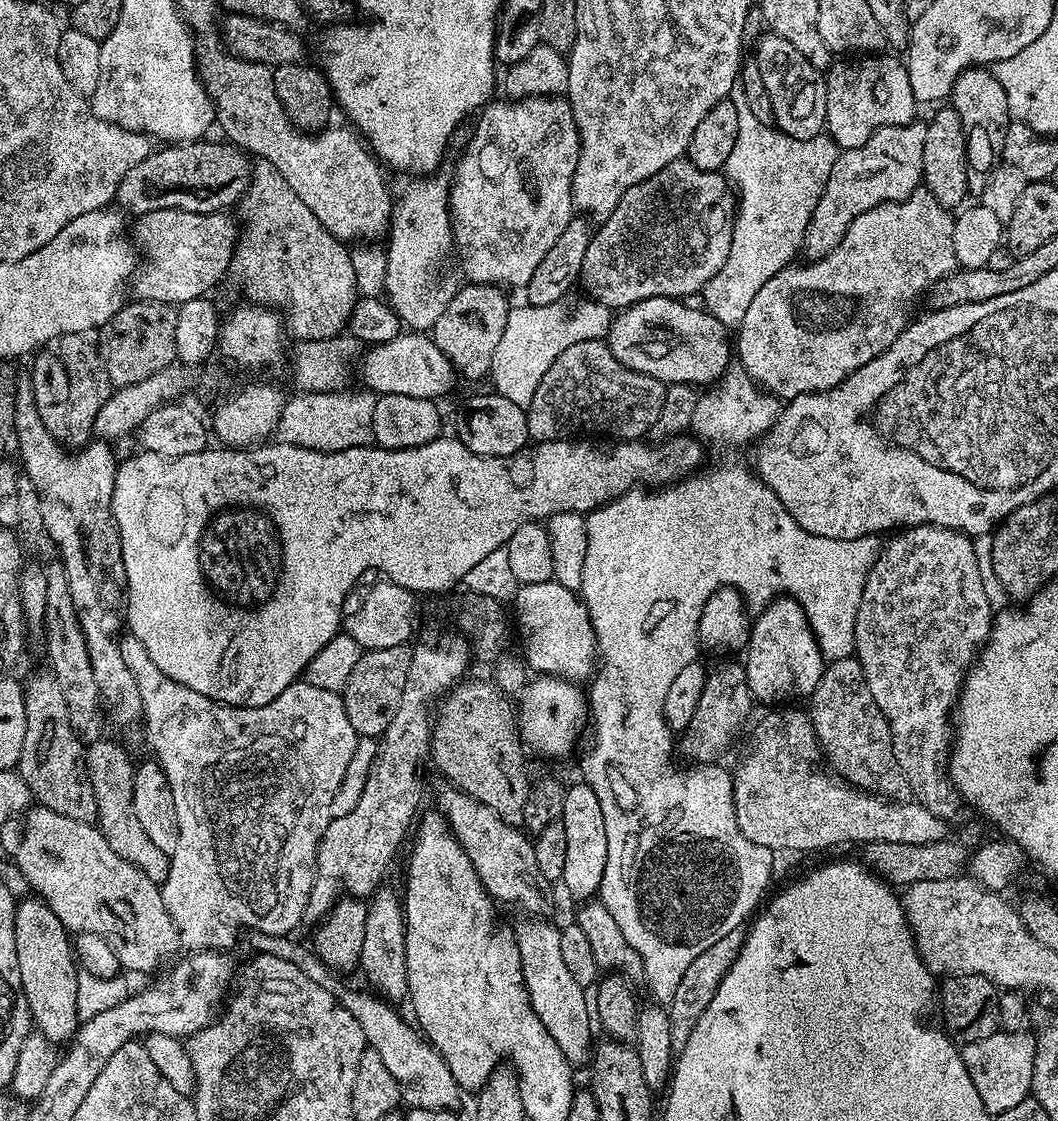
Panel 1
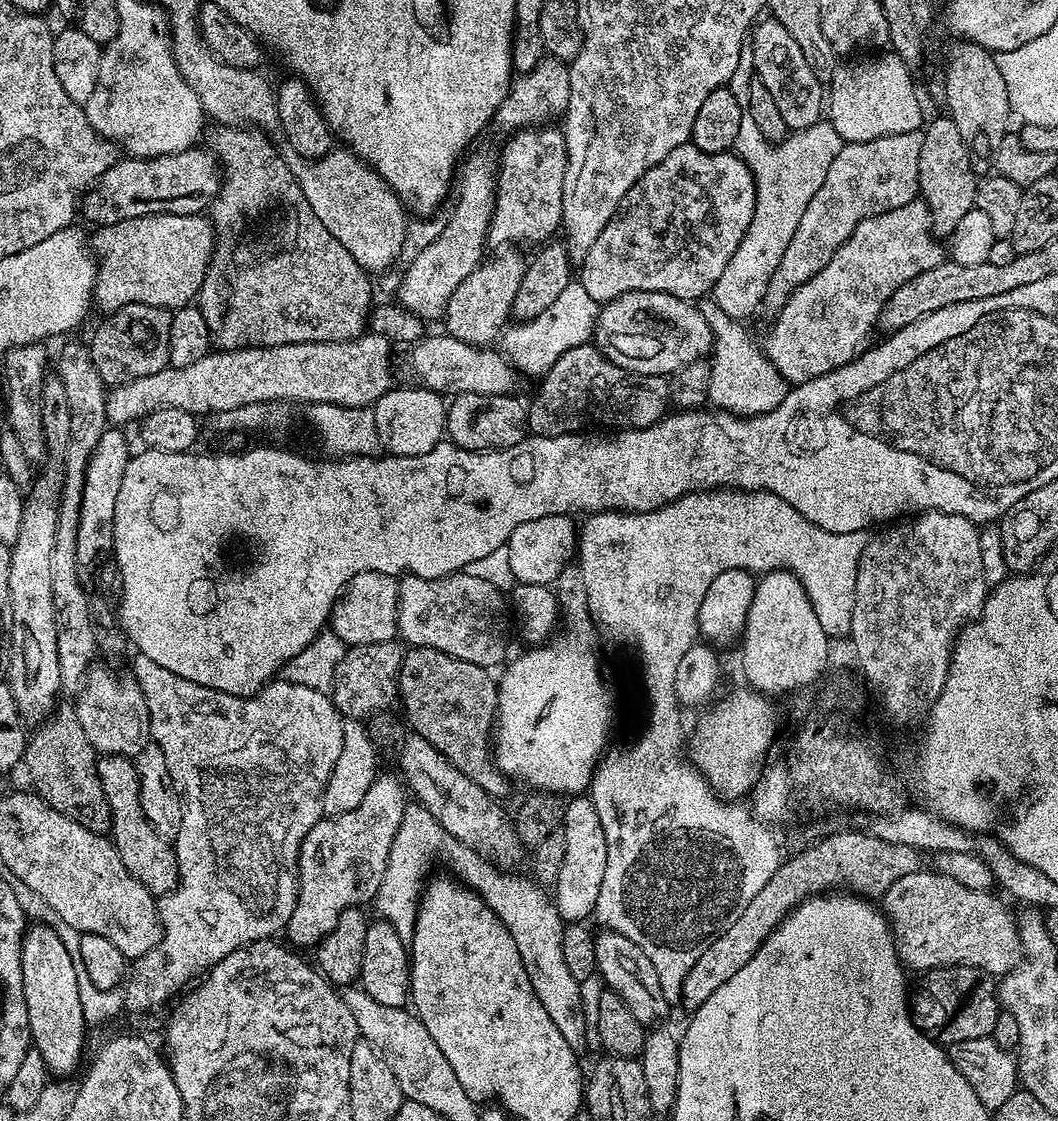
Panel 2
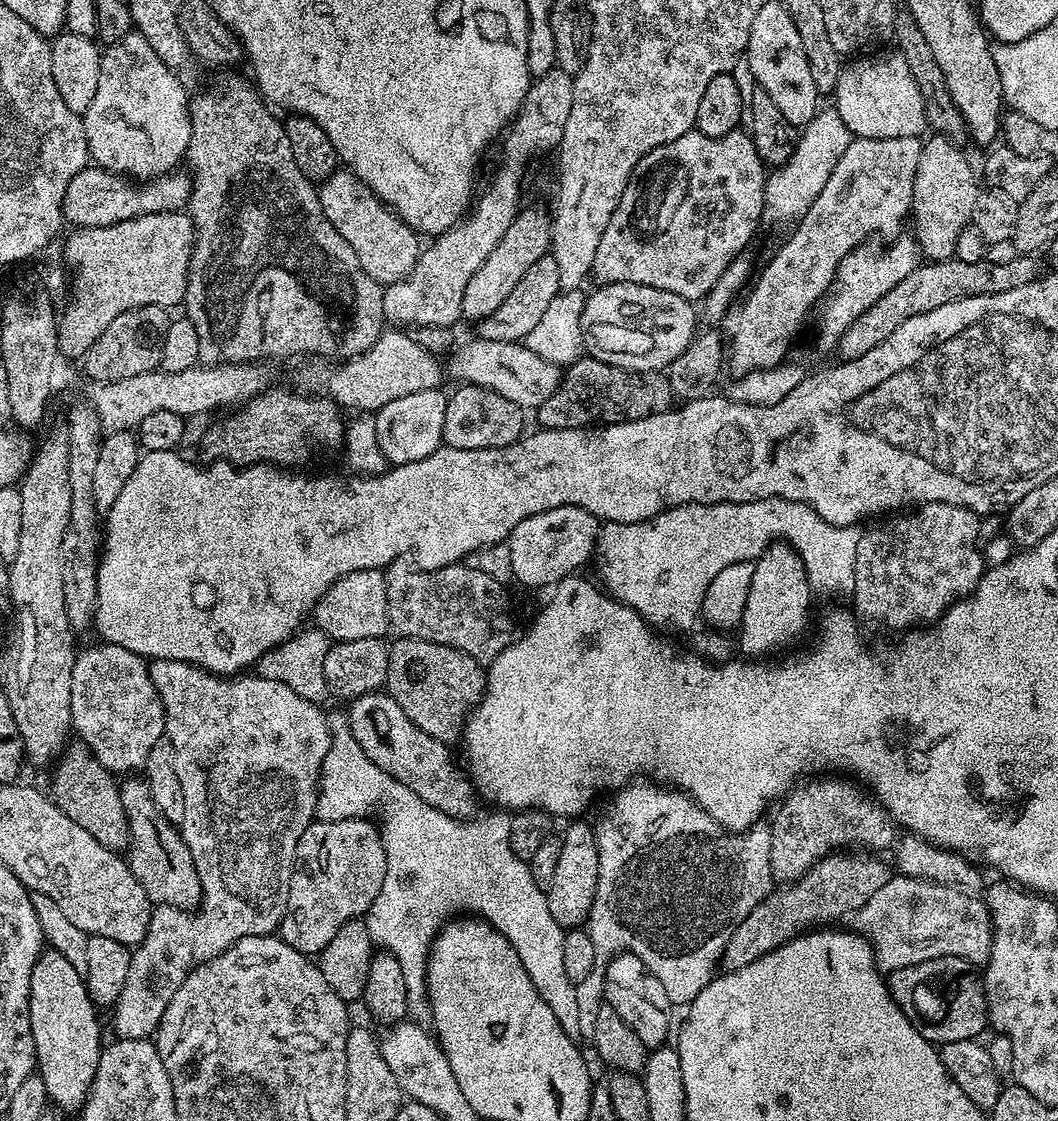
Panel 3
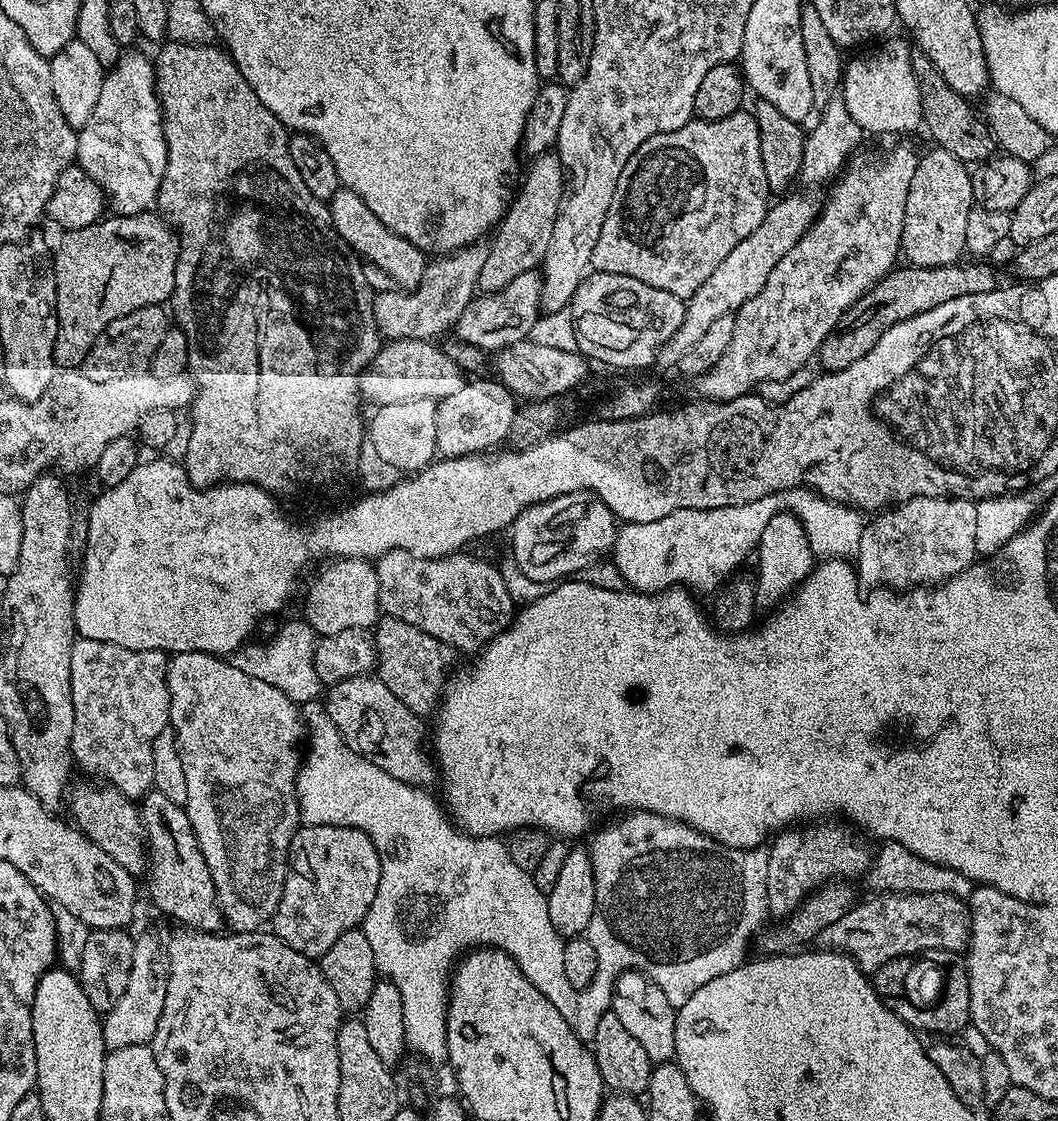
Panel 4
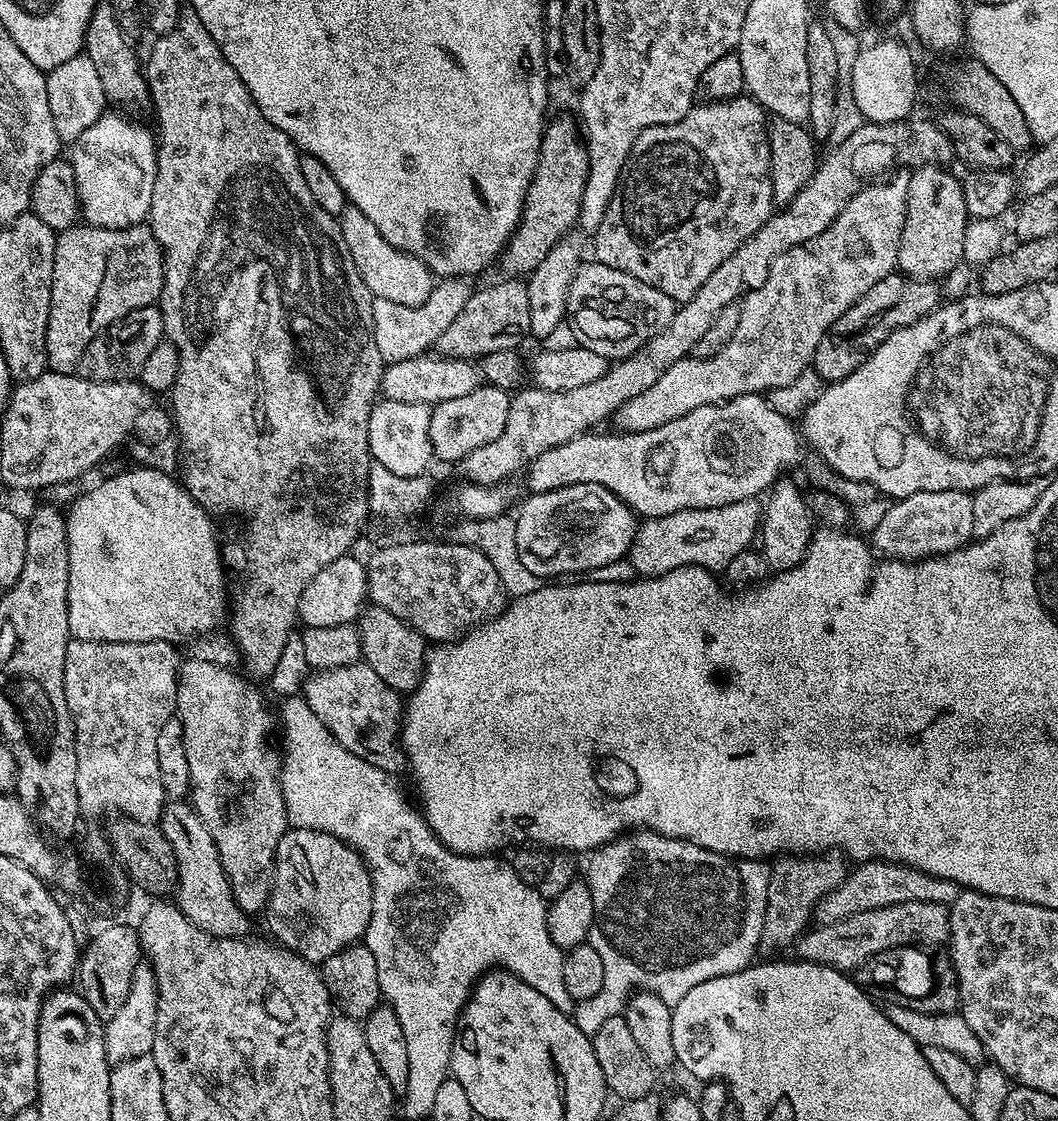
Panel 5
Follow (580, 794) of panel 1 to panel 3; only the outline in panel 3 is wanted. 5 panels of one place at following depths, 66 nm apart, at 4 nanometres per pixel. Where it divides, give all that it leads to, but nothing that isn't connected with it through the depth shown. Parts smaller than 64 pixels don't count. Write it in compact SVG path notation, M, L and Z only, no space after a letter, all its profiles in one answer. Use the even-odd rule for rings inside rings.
M576 818L562 833L562 858L558 862L558 871L554 874L554 882L546 889L550 902L550 914L554 914L554 922L561 924L566 930L576 930L587 921L594 894L598 890L598 846L596 845L596 829L590 823L583 824L583 819Z

